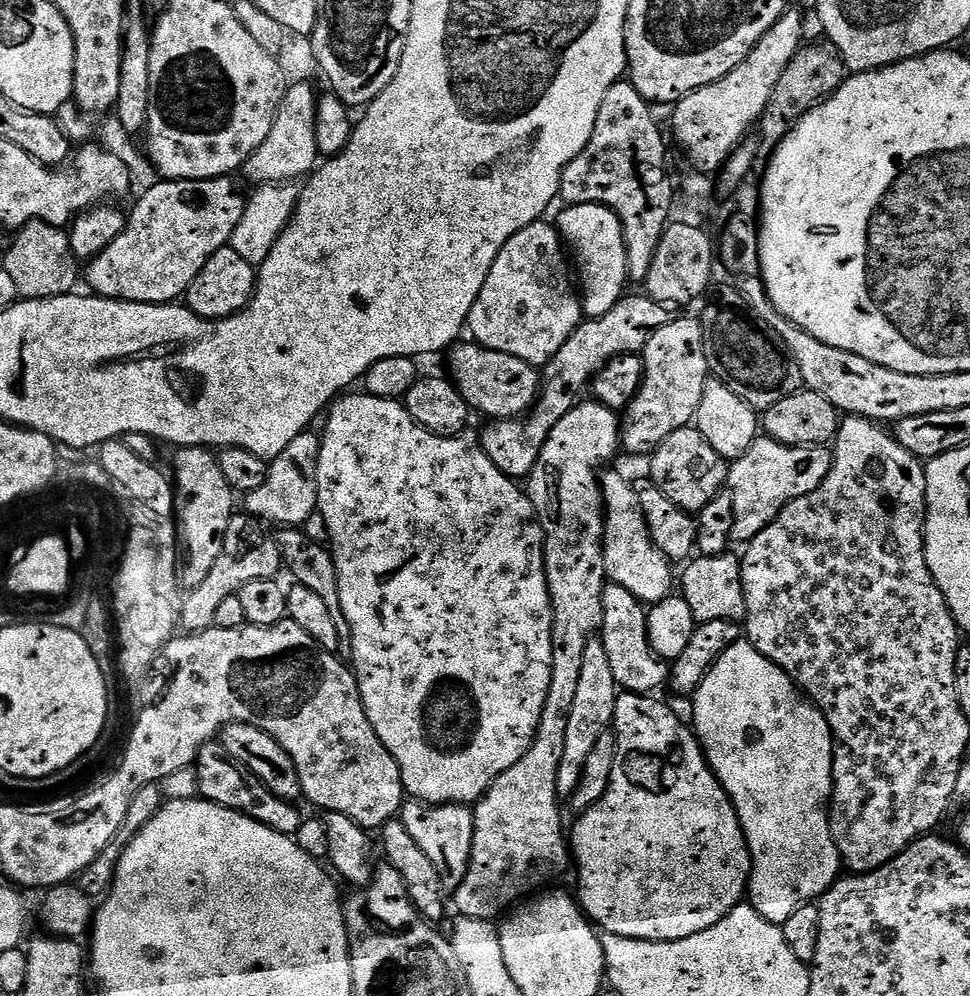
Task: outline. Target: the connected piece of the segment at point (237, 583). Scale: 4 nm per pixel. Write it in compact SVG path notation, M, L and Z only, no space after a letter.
M233 515L222 542L222 554L218 562L214 562L206 582L191 589L183 597L180 605L180 623L185 633L205 632L206 629L213 627L214 614L218 611L218 606L228 596L237 595L240 588L246 586L246 582L270 580L281 575L280 547L271 535L267 536L264 533L264 528L265 525L254 516Z

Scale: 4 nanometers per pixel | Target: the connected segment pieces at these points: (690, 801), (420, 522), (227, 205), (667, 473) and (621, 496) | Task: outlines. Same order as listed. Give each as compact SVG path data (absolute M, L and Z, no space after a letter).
M624 692L624 693L623 693L623 694L620 694L620 695L617 695L617 698L616 698L616 712L615 712L615 713L614 713L614 714L613 714L613 720L612 720L612 725L611 725L611 727L610 727L610 728L611 728L611 731L613 731L613 732L615 732L615 733L616 733L616 757L615 757L615 758L614 758L614 770L613 770L613 771L612 771L612 781L611 781L611 782L610 782L610 786L609 786L609 787L608 787L608 789L607 789L607 790L606 790L606 794L602 794L602 798L601 798L601 799L600 799L600 801L599 801L599 802L598 802L598 803L596 803L596 804L595 804L595 806L594 806L594 807L593 807L593 808L590 808L590 809L588 809L588 811L587 811L587 812L581 812L581 813L579 813L579 816L578 816L578 819L577 819L577 820L580 820L580 821L578 821L578 822L577 822L577 824L576 824L576 825L574 825L574 826L573 826L573 828L572 828L572 832L571 832L571 828L570 828L570 856L571 856L571 859L572 859L572 860L573 860L573 861L574 861L574 868L575 868L575 864L576 864L576 872L577 872L577 874L578 874L578 875L580 875L580 896L579 896L579 895L578 895L578 903L579 903L579 905L580 905L580 907L581 907L581 909L582 909L582 911L583 911L583 913L584 913L584 915L585 915L585 916L587 916L587 917L588 917L588 919L589 919L589 921L591 921L591 923L592 923L592 924L593 924L593 925L596 925L596 926L599 926L599 927L600 927L600 928L601 928L601 929L603 929L603 931L604 931L604 932L613 932L613 933L614 933L614 934L618 934L618 935L619 935L619 936L625 936L625 937L626 937L626 938L630 938L630 939L631 939L631 940L681 940L681 939L682 939L682 938L690 938L690 934L702 934L702 930L710 930L710 926L714 926L714 925L715 925L715 924L717 924L717 923L718 923L718 922L722 922L722 918L726 918L726 914L730 914L730 910L731 910L731 909L732 909L732 908L733 908L733 907L734 907L734 906L735 906L735 904L738 904L738 903L741 903L741 901L743 901L743 900L744 900L744 899L745 899L745 896L746 896L746 893L747 893L747 890L748 890L748 878L749 878L749 876L751 876L751 875L752 875L752 855L750 855L750 854L749 854L749 853L748 853L748 843L747 843L747 842L746 842L746 838L745 838L745 837L744 837L744 831L743 831L743 830L742 830L742 826L741 826L741 825L740 825L740 823L739 823L739 822L738 822L738 818L737 818L737 817L736 817L736 811L735 811L735 810L734 810L734 806L733 806L733 805L732 805L732 803L731 803L731 802L730 802L730 798L729 798L729 797L728 797L728 795L726 795L726 793L724 793L724 788L723 788L723 787L722 787L722 785L721 785L721 784L719 784L719 783L718 783L718 781L717 781L717 780L716 780L716 776L715 776L715 775L714 775L714 773L712 773L712 769L711 769L711 768L709 768L709 766L708 766L708 761L707 761L707 760L705 760L705 758L704 758L704 750L703 750L703 748L701 748L701 746L700 746L700 742L699 742L699 740L697 740L697 739L696 739L696 737L695 737L695 735L694 735L694 732L693 732L693 729L692 729L692 728L691 728L691 727L688 727L688 726L686 726L686 725L682 725L682 724L680 724L680 717L679 717L679 715L677 715L677 713L676 713L676 712L675 712L675 711L673 711L673 709L672 709L672 712L671 712L671 710L670 710L670 709L668 709L668 708L667 708L667 706L666 706L666 705L664 705L664 704L663 704L663 702L662 702L662 701L660 701L660 700L652 700L652 699L656 699L656 698L653 698L653 697L652 697L652 696L651 696L651 695L648 695L648 694L637 694L637 693L634 693L634 692Z
M344 394L344 395L341 395L341 396L340 396L340 397L339 397L339 398L337 398L337 399L335 399L335 400L333 400L333 401L332 401L332 403L331 403L331 405L330 405L330 407L329 407L329 408L328 408L328 409L327 409L327 412L326 412L326 417L327 417L327 416L328 416L328 421L326 421L326 422L325 422L325 424L324 424L324 432L323 432L323 431L322 431L322 435L321 435L321 436L320 436L320 453L319 453L319 454L318 454L318 462L317 462L317 463L316 463L316 507L317 507L317 509L318 509L318 511L319 511L319 512L320 512L320 514L321 514L321 516L322 516L322 518L324 518L324 519L325 519L325 522L326 522L326 526L327 526L327 527L328 527L328 530L329 530L329 541L330 541L330 551L331 551L331 553L332 553L332 557L333 557L333 558L334 558L334 566L335 566L335 567L336 567L336 569L337 569L337 570L338 570L338 594L339 594L339 595L340 595L340 601L341 601L341 602L342 602L342 610L343 610L343 611L344 611L344 613L345 613L345 614L346 614L346 622L350 622L350 630L351 630L351 631L352 631L352 651L351 651L351 653L350 653L350 659L352 659L352 661L351 661L351 660L350 660L350 664L351 664L351 667L352 667L352 668L353 668L353 669L354 669L354 671L355 671L355 674L356 674L356 681L357 681L357 682L358 682L358 686L359 686L359 687L360 687L360 697L361 697L361 698L362 698L362 702L363 702L363 703L364 703L364 709L365 709L365 710L366 710L366 718L370 718L370 726L374 726L374 734L378 734L378 738L382 738L382 746L386 746L386 750L390 750L390 754L391 754L391 755L392 755L392 757L393 757L393 758L394 758L394 762L398 762L398 770L399 770L399 771L400 771L400 773L401 773L401 774L402 774L402 782L403 782L403 783L404 783L404 791L405 791L405 793L407 793L407 795L408 795L408 796L409 796L409 797L411 797L411 799L414 799L414 800L422 800L422 801L424 801L424 803L425 803L425 804L467 804L467 805L469 805L469 806L472 806L472 805L475 805L475 804L476 804L476 803L477 803L477 801L479 801L479 799L480 799L480 797L481 797L481 796L483 796L483 795L484 795L484 793L485 793L485 792L487 792L487 791L488 791L488 788L489 788L489 786L490 786L490 785L492 785L492 784L493 784L493 782L495 782L495 780L496 780L496 779L498 779L498 778L499 778L499 776L501 776L501 775L502 775L502 774L503 774L503 773L504 773L504 772L505 772L505 771L506 771L506 770L510 770L510 766L514 766L514 762L518 762L518 758L522 758L522 754L526 754L526 750L527 750L527 749L528 749L528 747L530 747L530 745L532 745L532 740L533 740L533 739L534 739L534 738L535 738L535 736L536 736L536 731L537 731L537 730L538 730L538 726L539 726L539 725L540 725L540 719L541 719L541 718L542 718L542 710L543 710L543 709L544 709L544 707L545 707L545 706L546 706L546 694L547 694L547 693L548 693L548 691L549 691L549 690L550 690L550 674L551 674L551 673L552 673L552 603L551 603L551 602L550 602L550 594L549 594L549 593L548 593L548 583L547 583L547 582L546 582L546 570L545 570L545 569L544 569L544 531L542 531L542 529L541 529L541 528L540 528L540 521L539 521L539 520L537 520L537 519L536 519L536 511L535 511L535 510L534 510L534 506L533 506L533 505L532 505L532 503L531 503L531 502L530 502L530 498L529 498L529 497L528 497L528 493L527 493L527 491L525 491L525 489L524 489L524 488L523 488L523 487L521 487L521 485L520 485L520 488L519 488L519 486L518 486L518 485L516 485L516 484L519 484L519 483L517 483L517 481L516 481L516 480L515 480L515 479L513 479L513 477L511 477L511 476L508 476L508 475L506 475L506 473L504 473L504 472L503 472L503 471L502 471L502 470L498 470L498 466L494 466L494 462L490 462L490 458L489 458L489 457L488 457L488 456L487 456L487 455L486 455L486 454L485 454L485 452L484 452L484 451L482 451L482 450L481 450L481 448L480 448L480 446L479 446L479 443L477 443L477 441L476 441L476 440L475 440L475 439L472 439L472 440L468 440L468 439L469 439L469 438L461 438L461 437L458 437L458 436L435 436L435 435L434 435L434 434L430 434L430 433L429 433L429 432L428 432L428 431L427 431L427 430L426 430L426 429L425 429L425 428L423 428L423 427L422 427L422 426L418 426L418 425L417 425L417 424L416 424L416 423L415 423L415 422L414 422L414 418L410 418L410 414L409 414L409 413L408 413L408 412L407 412L407 410L405 410L405 409L404 409L404 405L403 405L403 403L401 403L401 401L400 401L400 400L387 400L387 399L386 399L386 398L378 398L378 397L377 397L377 396L369 396L369 395L367 395L367 394L359 394L359 395L360 395L360 396L348 396L348 395L352 395L352 394Z
M231 175L217 176L215 180L166 180L161 179L160 184L156 184L153 188L148 188L140 196L140 201L132 208L132 213L127 213L127 220L124 229L101 253L96 257L87 261L88 268L88 284L93 293L102 296L106 300L129 300L135 304L170 304L179 301L185 295L190 286L190 282L194 282L194 278L198 278L198 270L202 270L202 266L206 266L206 262L214 254L218 254L218 250L229 247L234 234L234 226L238 226L239 219L244 213L244 205L246 203L245 193L240 193L238 185L232 181Z
M695 426L674 430L674 434L670 434L670 438L663 440L651 453L651 460L650 479L658 486L658 490L662 490L662 494L666 494L666 498L670 498L670 502L674 502L674 506L689 514L700 513L710 498L725 491L728 483L729 461L713 450L710 442L702 438Z
M607 472L602 476L604 574L611 583L622 586L622 590L630 590L630 594L634 594L641 604L651 606L664 600L673 591L673 565L648 537L646 518L642 514L633 481L628 481L620 472Z

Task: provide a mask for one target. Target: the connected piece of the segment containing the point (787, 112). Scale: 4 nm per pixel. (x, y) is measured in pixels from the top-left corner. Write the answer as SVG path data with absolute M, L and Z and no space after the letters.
M821 42L821 44L805 43L790 58L786 70L782 70L782 78L778 78L778 86L774 86L774 94L766 110L760 115L758 132L758 152L761 157L771 157L778 145L784 141L786 134L796 125L806 113L823 100L835 94L846 79L844 60L834 45Z

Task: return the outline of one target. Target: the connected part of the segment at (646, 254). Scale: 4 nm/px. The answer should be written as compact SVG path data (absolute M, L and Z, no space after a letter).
M631 82L610 86L606 98L602 98L590 142L566 166L560 179L559 199L565 205L598 203L617 215L628 255L628 278L632 282L643 282L650 274L650 262L672 212L672 184L664 177L664 136L651 111L648 101L634 90Z

